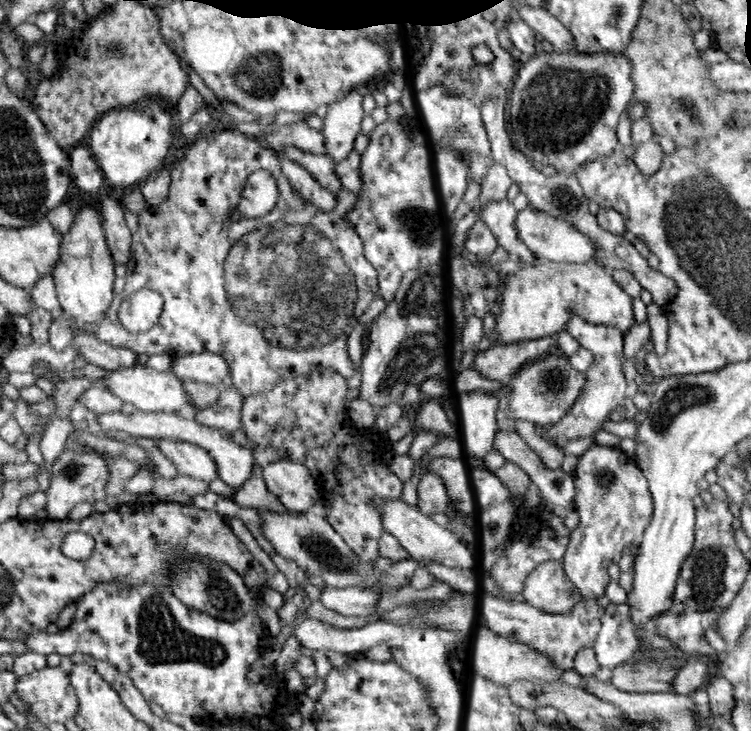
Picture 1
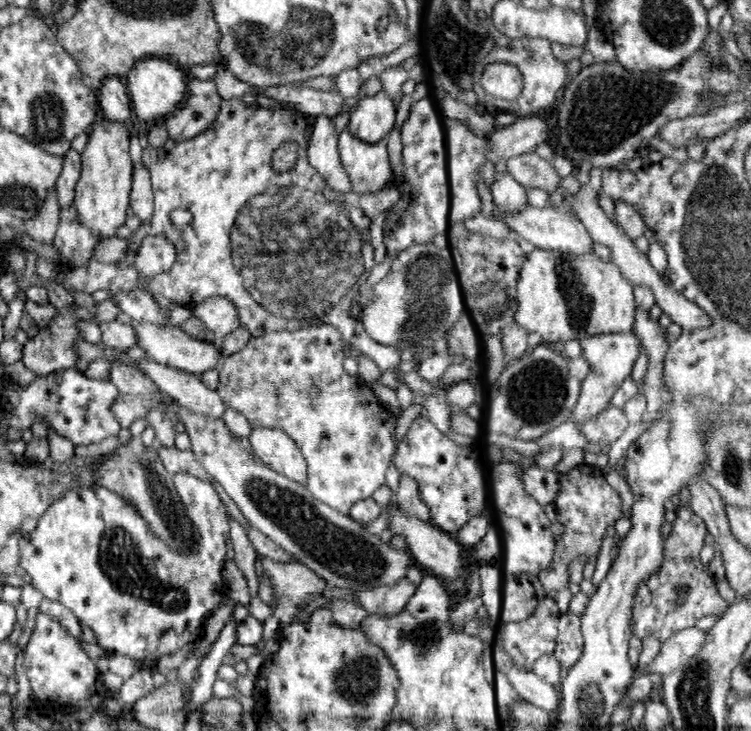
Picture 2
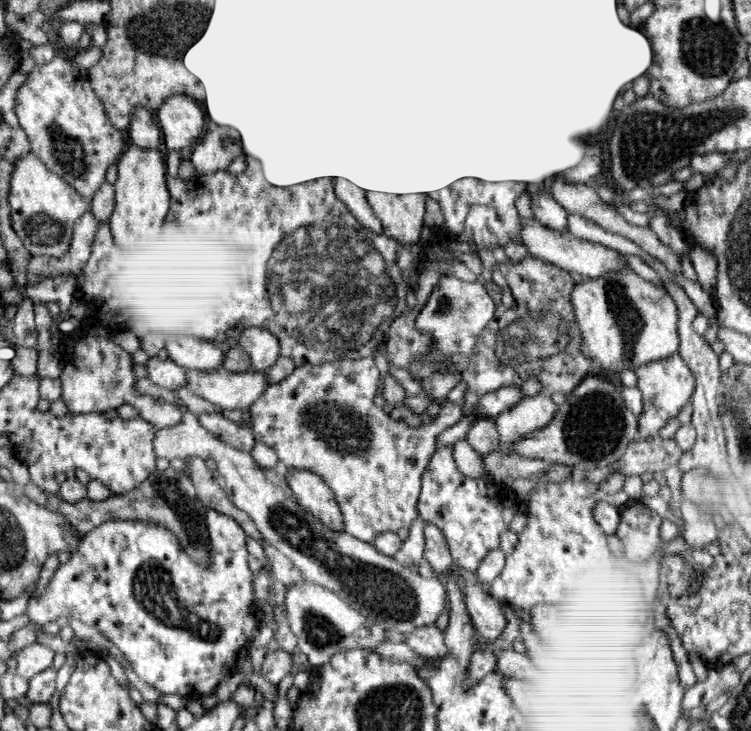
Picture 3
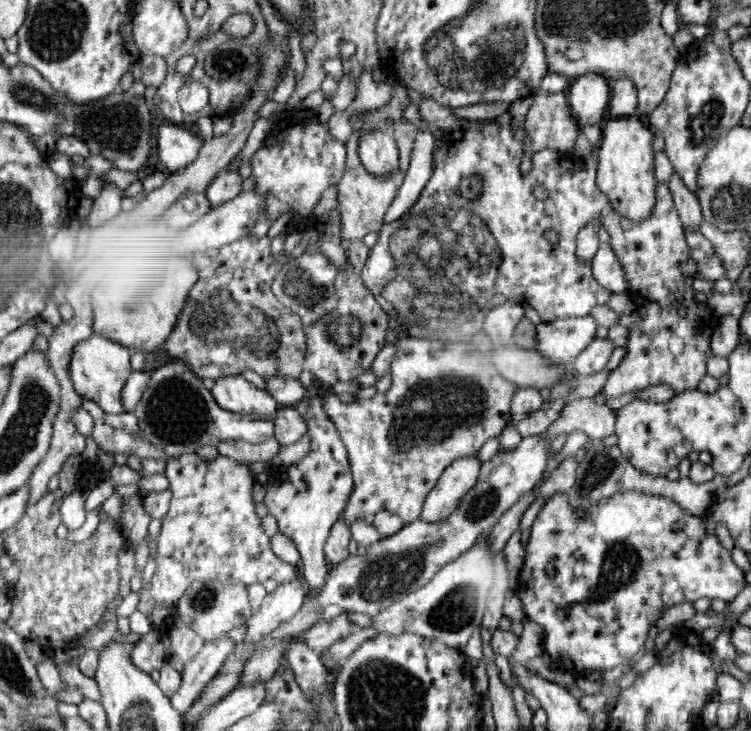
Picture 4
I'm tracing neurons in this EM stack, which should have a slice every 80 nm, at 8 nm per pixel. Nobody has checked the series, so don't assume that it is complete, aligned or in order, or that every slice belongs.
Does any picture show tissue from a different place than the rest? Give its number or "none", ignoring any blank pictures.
none

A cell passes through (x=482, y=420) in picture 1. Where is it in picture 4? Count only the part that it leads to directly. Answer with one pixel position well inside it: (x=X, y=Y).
(x=234, y=393)

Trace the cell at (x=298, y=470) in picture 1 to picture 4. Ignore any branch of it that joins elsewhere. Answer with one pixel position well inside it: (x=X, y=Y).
(x=457, y=479)

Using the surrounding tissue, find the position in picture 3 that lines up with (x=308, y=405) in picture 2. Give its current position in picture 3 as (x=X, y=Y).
(x=339, y=440)

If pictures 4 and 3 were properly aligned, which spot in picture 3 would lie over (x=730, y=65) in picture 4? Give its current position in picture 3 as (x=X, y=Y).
(x=37, y=89)

